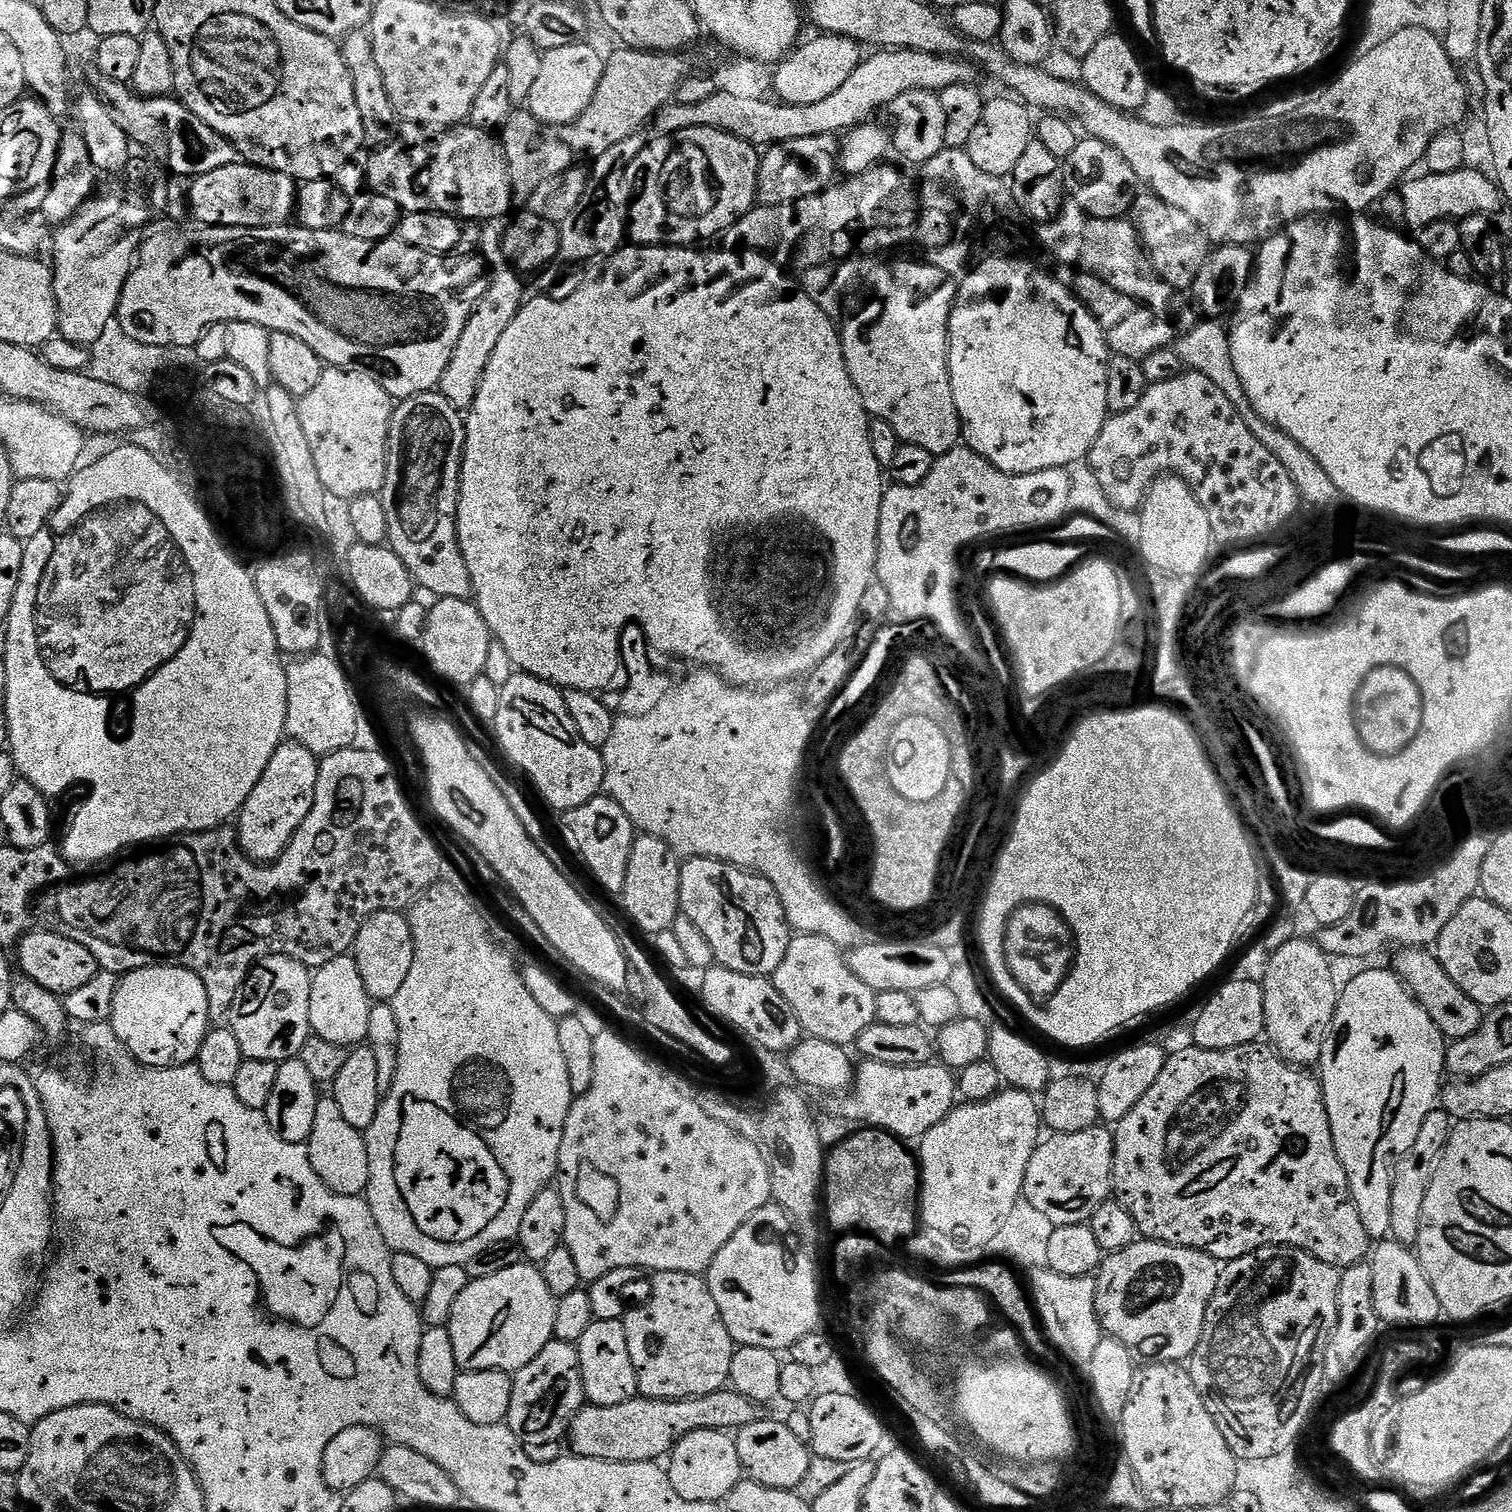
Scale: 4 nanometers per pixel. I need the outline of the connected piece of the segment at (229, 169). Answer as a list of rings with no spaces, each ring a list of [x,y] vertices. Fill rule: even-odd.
[[[247,162],[222,166],[222,170],[213,170],[191,181],[192,189],[187,189],[186,204],[195,223],[209,228],[274,228],[284,226],[293,219],[296,210],[297,181],[286,174],[271,172],[265,168],[256,168]]]

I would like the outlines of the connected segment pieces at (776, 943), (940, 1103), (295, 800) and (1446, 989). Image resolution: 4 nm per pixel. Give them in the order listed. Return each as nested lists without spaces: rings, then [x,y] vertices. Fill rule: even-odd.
[[[694,856],[681,863],[680,911],[690,918],[690,922],[694,922],[694,926],[698,926],[698,930],[702,930],[706,942],[710,942],[710,950],[714,950],[716,964],[726,970],[738,970],[738,974],[771,977],[778,966],[782,966],[782,958],[786,958],[786,950],[794,935],[782,906],[782,898],[778,898],[774,886],[765,876],[705,856]]]
[[[864,1060],[855,1069],[854,1083],[843,1097],[843,1115],[860,1126],[884,1129],[904,1142],[916,1142],[946,1118],[958,1100],[958,1080],[953,1069],[939,1062],[918,1066],[890,1066]]]
[[[282,742],[276,747],[274,758],[270,758],[266,770],[262,770],[262,778],[258,778],[258,786],[254,786],[254,790],[250,790],[250,798],[246,798],[246,802],[240,807],[238,813],[240,825],[235,825],[234,828],[240,851],[249,860],[271,862],[284,853],[286,846],[294,838],[298,826],[302,826],[302,822],[306,822],[306,814],[310,814],[310,810],[314,806],[314,790],[318,786],[319,769],[318,756],[308,750],[306,746],[293,742]]]
[[[1405,947],[1397,956],[1400,957],[1394,965],[1396,975],[1404,981],[1412,997],[1422,1006],[1422,1010],[1426,1010],[1426,1014],[1434,1018],[1434,1026],[1438,1026],[1440,1033],[1449,1041],[1473,1036],[1484,1021],[1485,1009],[1481,1008],[1478,1002],[1474,1002],[1474,998],[1467,996],[1458,986],[1458,982],[1450,978],[1450,974],[1446,974],[1435,955],[1422,948]]]

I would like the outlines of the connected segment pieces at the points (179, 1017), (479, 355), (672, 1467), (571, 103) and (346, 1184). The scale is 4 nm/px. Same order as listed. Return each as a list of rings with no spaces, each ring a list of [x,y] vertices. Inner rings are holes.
[[[175,964],[136,968],[119,977],[110,1021],[118,1042],[147,1068],[193,1063],[210,1031],[206,986],[198,974]]]
[[[511,266],[503,267],[493,276],[491,273],[487,277],[486,294],[482,294],[482,298],[470,314],[466,322],[466,330],[462,330],[462,338],[458,338],[458,346],[454,346],[454,354],[450,354],[450,362],[446,370],[442,370],[438,391],[458,410],[467,410],[474,402],[486,362],[490,362],[490,354],[494,354],[503,332],[509,328],[510,322],[514,322],[518,310],[526,299],[524,284],[520,281],[523,280],[521,273]]]
[[[694,1430],[694,1434],[686,1434],[686,1438],[679,1440],[667,1457],[666,1471],[678,1498],[686,1498],[686,1502],[711,1504],[723,1502],[745,1475],[738,1458],[735,1435],[728,1430]]]
[[[588,42],[547,49],[542,58],[542,70],[530,90],[527,111],[531,112],[534,118],[547,124],[574,122],[582,114],[582,110],[590,106],[594,98],[598,82],[602,82],[604,62],[605,57],[599,56]]]
[[[321,1098],[318,1102],[318,1111],[314,1114],[314,1130],[310,1134],[306,1147],[310,1154],[310,1166],[314,1166],[314,1174],[318,1174],[318,1178],[322,1178],[322,1182],[334,1194],[363,1197],[367,1193],[370,1182],[370,1158],[364,1137],[365,1133],[361,1129],[350,1126],[350,1122],[346,1122],[334,1098]]]

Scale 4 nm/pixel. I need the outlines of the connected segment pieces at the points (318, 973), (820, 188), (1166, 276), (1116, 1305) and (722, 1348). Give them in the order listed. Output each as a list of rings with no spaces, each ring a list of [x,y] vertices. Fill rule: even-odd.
[[[355,955],[339,956],[326,966],[312,972],[310,986],[310,1026],[311,1035],[326,1038],[349,1050],[363,1045],[370,1030],[370,1010],[374,1001],[362,986],[362,974],[358,974]]]
[[[836,136],[794,138],[790,142],[771,145],[760,157],[757,201],[760,204],[785,204],[823,192],[837,179],[839,154]]]
[[[1151,194],[1137,195],[1132,203],[1130,219],[1140,235],[1144,251],[1148,253],[1152,269],[1174,290],[1191,289],[1210,251],[1208,236],[1198,222],[1194,222],[1194,218],[1187,216],[1184,211],[1170,206],[1170,202],[1162,202],[1162,198]]]
[[[1143,1238],[1126,1246],[1126,1250],[1105,1255],[1094,1276],[1096,1313],[1101,1329],[1111,1339],[1122,1342],[1139,1355],[1141,1352],[1142,1355],[1148,1356],[1144,1358],[1155,1358],[1160,1362],[1187,1361],[1198,1346],[1198,1338],[1202,1338],[1206,1310],[1210,1306],[1210,1298],[1214,1298],[1220,1269],[1221,1265],[1210,1254]]]
[[[657,1272],[651,1277],[651,1280],[652,1297],[645,1304],[638,1305],[637,1308],[629,1307],[622,1317],[626,1326],[626,1342],[630,1342],[630,1362],[634,1362],[634,1370],[638,1378],[639,1395],[646,1400],[685,1400],[721,1391],[729,1383],[730,1362],[738,1346],[730,1338],[730,1330],[726,1330],[726,1322],[722,1322],[722,1314],[718,1314],[718,1306],[714,1302],[714,1294],[710,1294],[707,1279],[700,1274]]]

